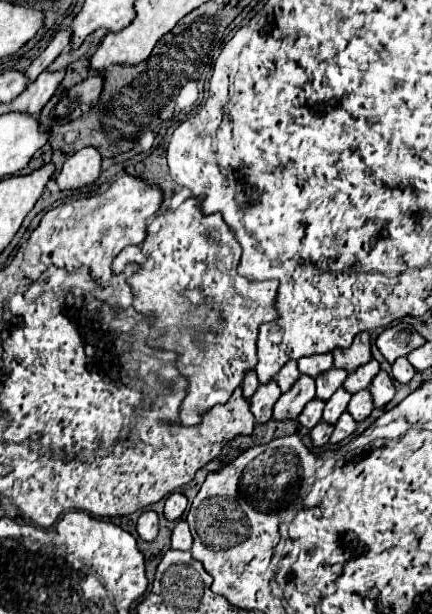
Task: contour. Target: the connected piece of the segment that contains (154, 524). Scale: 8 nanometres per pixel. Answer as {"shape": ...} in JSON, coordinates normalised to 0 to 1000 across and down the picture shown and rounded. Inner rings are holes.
{"shape":[[[340,831],[326,837],[322,850],[317,850],[317,866],[331,879],[359,879],[363,866],[368,866],[368,837],[354,831]]]}

